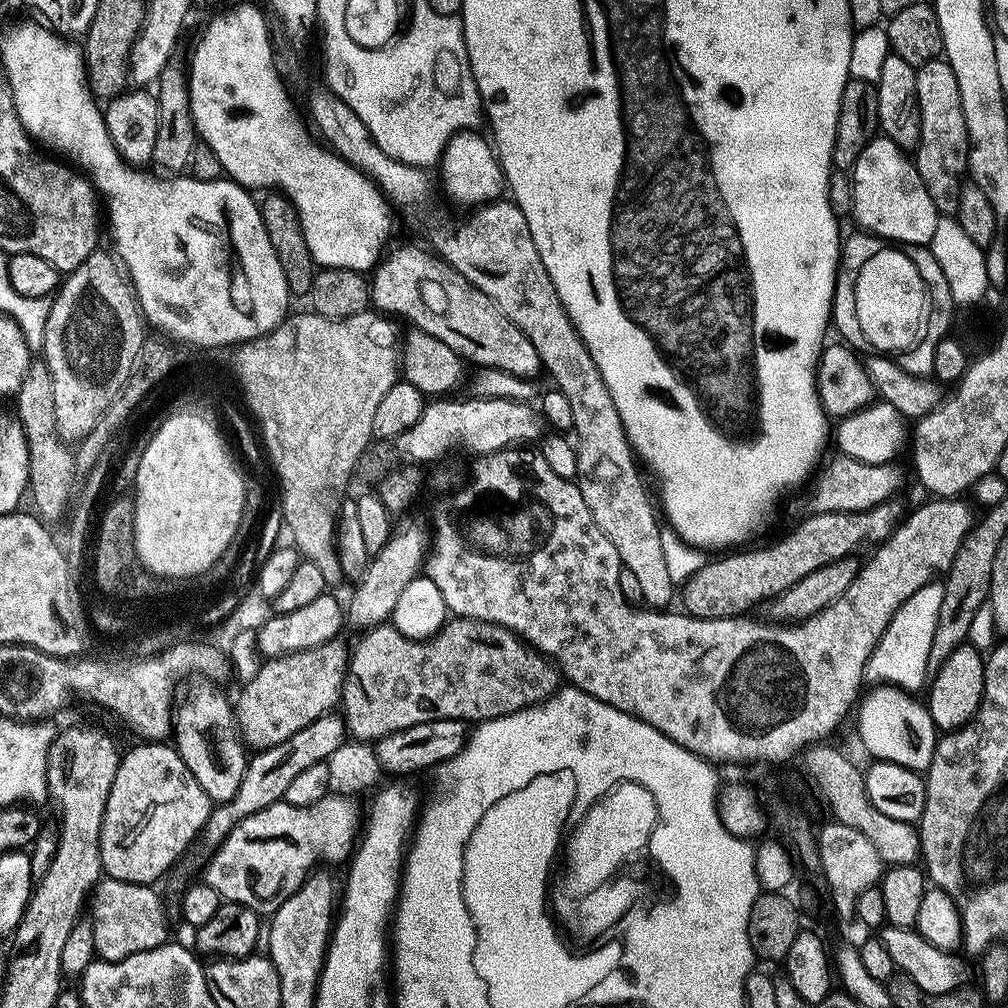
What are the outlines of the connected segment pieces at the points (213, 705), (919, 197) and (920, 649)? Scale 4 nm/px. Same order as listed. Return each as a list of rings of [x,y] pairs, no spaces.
[[[196,678],[185,690],[180,709],[174,712],[174,747],[186,766],[190,766],[194,778],[198,778],[198,786],[206,790],[213,805],[226,806],[238,790],[242,790],[250,756],[236,722],[233,701],[228,701],[212,684],[215,683],[211,679]]]
[[[885,138],[873,139],[857,162],[854,175],[852,212],[865,233],[893,244],[931,245],[942,213],[922,180],[917,161],[907,151]]]
[[[929,584],[914,594],[902,610],[896,612],[891,626],[886,630],[882,642],[876,647],[876,653],[870,658],[866,673],[869,681],[880,686],[895,686],[901,692],[916,694],[920,682],[927,681],[927,662],[930,659],[931,646],[934,645],[935,627],[938,626],[939,611],[942,610],[944,586]]]

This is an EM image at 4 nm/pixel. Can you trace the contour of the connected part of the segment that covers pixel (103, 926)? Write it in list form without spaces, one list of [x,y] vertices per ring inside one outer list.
[[[101,879],[90,900],[90,927],[99,959],[122,962],[139,952],[149,952],[169,943],[168,912],[155,887]]]

